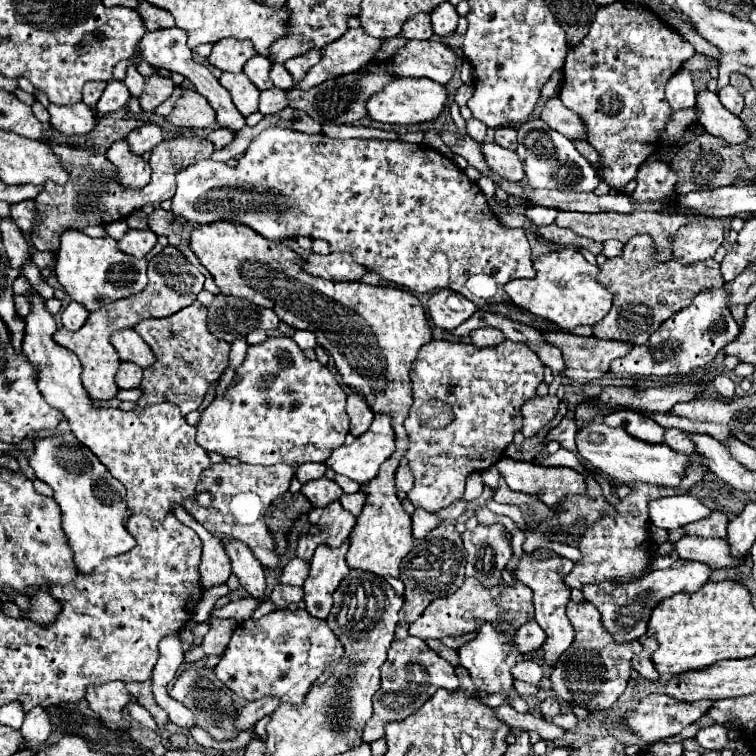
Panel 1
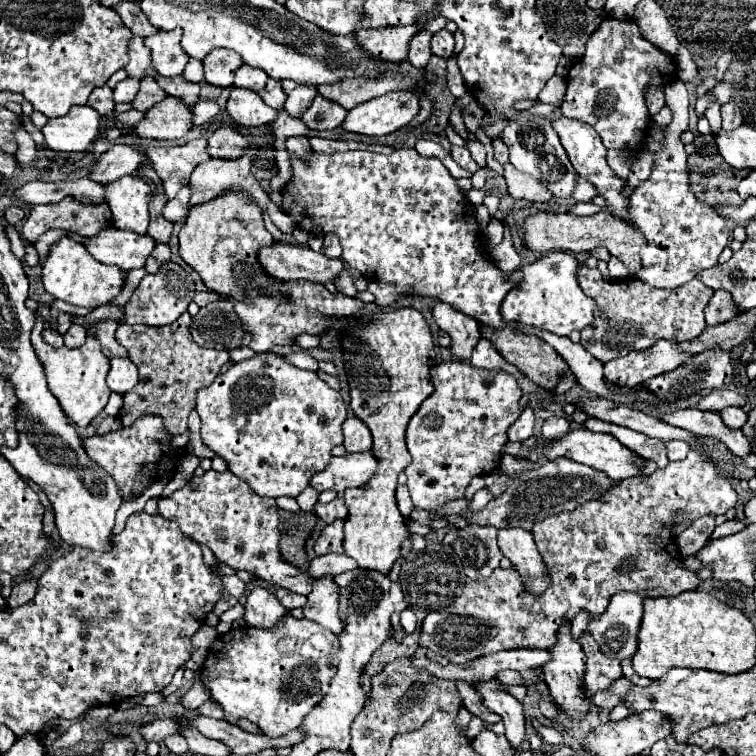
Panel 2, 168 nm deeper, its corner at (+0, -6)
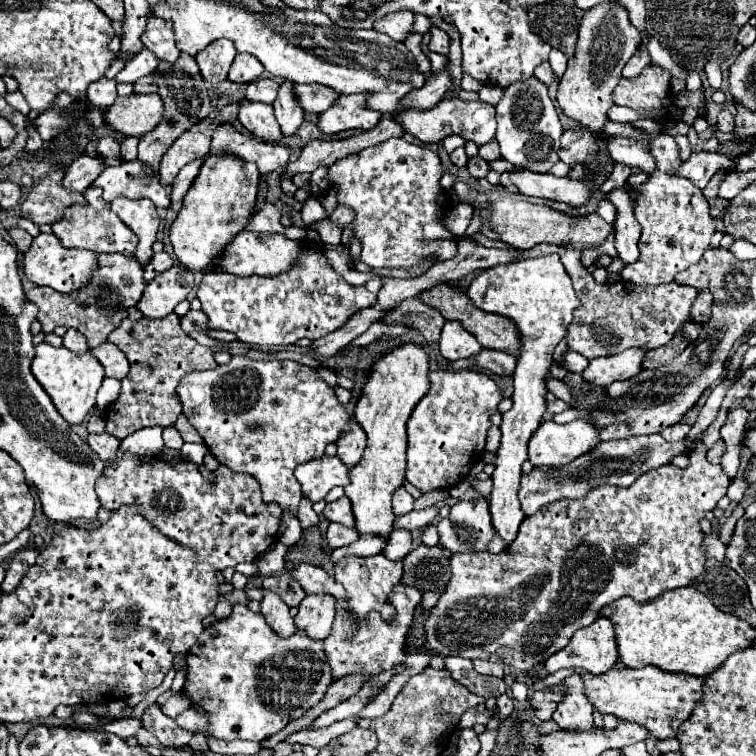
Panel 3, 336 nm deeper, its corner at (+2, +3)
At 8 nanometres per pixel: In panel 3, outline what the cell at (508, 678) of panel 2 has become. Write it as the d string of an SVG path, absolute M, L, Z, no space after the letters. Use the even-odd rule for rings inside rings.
M474 660L474 670L478 674L484 674L484 676L498 676L502 678L504 676L504 664L502 662L488 662L488 660Z

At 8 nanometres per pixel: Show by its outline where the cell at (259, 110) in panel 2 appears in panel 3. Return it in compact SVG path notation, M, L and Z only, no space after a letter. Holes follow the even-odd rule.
M240 102L240 122L242 126L264 142L278 142L282 138L280 126L274 118L274 110L270 104L262 102Z

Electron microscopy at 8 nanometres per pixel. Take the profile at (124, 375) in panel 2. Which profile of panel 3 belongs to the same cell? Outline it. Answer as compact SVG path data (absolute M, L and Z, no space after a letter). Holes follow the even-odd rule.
M104 342L98 348L90 348L90 354L104 366L108 378L122 380L130 370L130 364L128 364L126 356L122 354L122 350L118 350L118 346L114 346L110 342Z

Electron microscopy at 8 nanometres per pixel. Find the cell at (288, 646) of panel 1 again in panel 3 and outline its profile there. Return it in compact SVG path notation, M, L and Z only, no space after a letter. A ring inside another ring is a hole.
M232 604L232 614L228 618L216 620L204 628L196 644L190 648L186 660L188 666L182 692L190 698L194 708L208 714L208 734L220 740L260 742L280 732L288 722L300 718L308 708L318 704L332 682L330 664L320 640L308 638L302 630L298 630L292 638L280 638L264 622L262 614L254 614L242 604Z

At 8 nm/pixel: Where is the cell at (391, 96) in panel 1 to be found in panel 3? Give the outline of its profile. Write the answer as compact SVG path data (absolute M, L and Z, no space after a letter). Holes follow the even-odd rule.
M364 94L338 96L336 102L318 116L318 130L324 134L338 134L344 130L370 130L378 124L380 112L366 108Z

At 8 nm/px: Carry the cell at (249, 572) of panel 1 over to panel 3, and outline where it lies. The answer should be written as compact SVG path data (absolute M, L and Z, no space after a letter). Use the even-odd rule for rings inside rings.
M262 590L264 592L264 600L262 600L262 616L266 618L268 626L282 638L288 638L292 634L296 634L296 624L294 618L288 612L288 606L282 602L282 598L278 598L274 592L270 590Z

